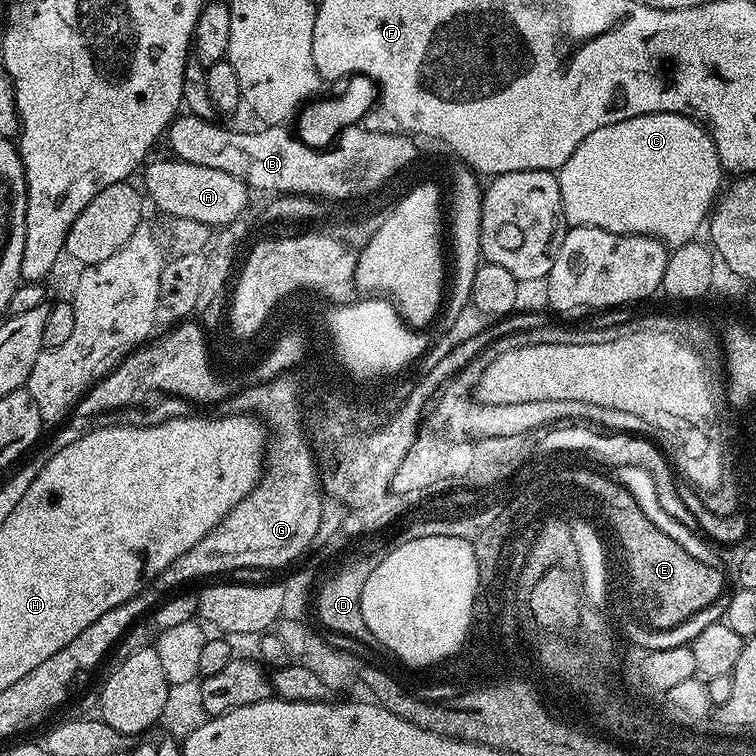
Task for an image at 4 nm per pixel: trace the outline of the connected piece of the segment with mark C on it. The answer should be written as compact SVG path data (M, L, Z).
M655 112L594 130L559 170L564 219L574 228L601 228L619 236L653 236L669 249L691 244L722 191L722 169L711 136L689 116Z

